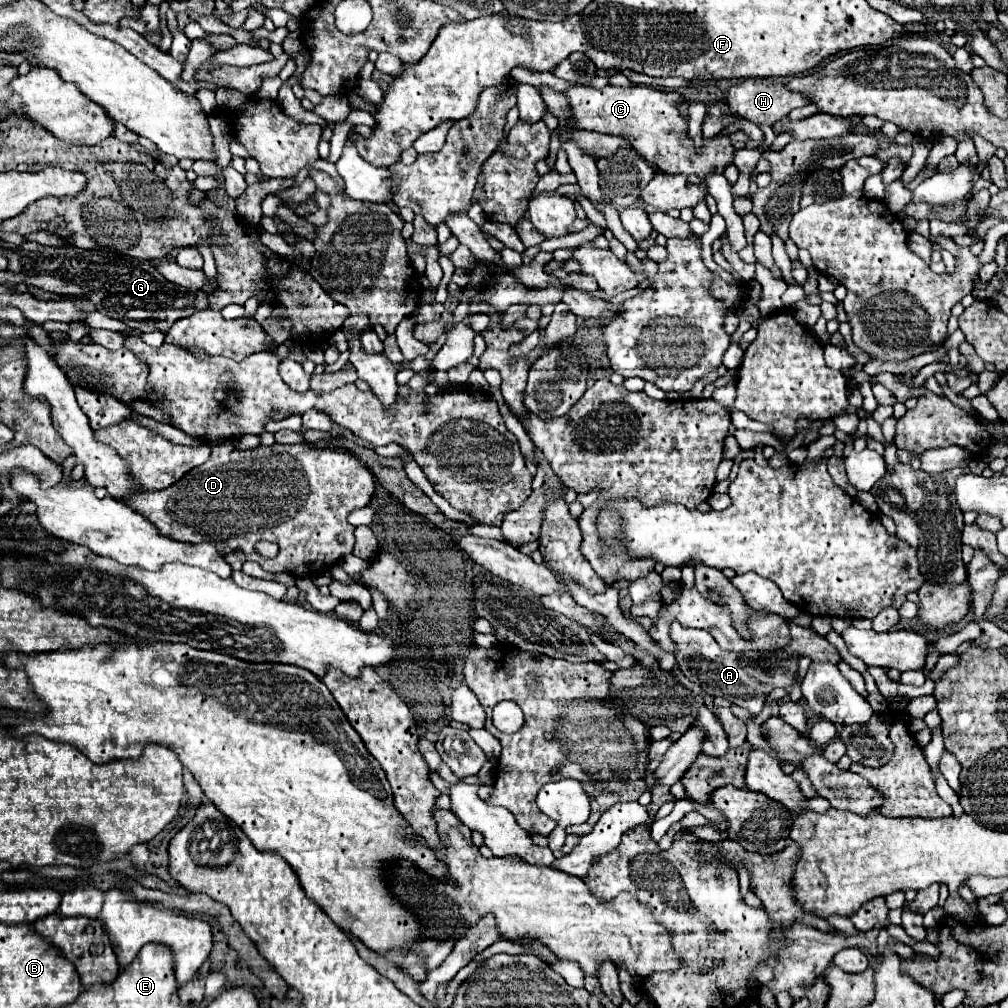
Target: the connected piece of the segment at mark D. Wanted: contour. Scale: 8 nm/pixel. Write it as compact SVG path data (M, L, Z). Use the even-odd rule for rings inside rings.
M224 440L224 442L216 442L210 446L212 448L212 454L208 458L208 462L204 462L202 466L196 466L194 470L190 470L180 482L176 482L174 486L162 490L162 492L138 492L138 494L132 494L124 500L124 504L128 504L132 510L140 512L142 516L146 516L148 520L152 520L152 524L156 524L156 528L164 534L164 536L170 536L174 540L182 540L182 542L210 542L218 548L218 552L222 556L230 554L232 550L242 550L246 554L246 560L254 560L258 562L266 572L290 572L292 576L310 576L316 572L326 572L328 568L332 568L342 556L350 554L352 548L354 548L354 526L348 524L348 514L356 508L364 508L368 502L370 502L370 496L374 494L374 478L370 474L370 470L366 468L366 464L356 458L354 454L350 454L348 450L344 448L318 448L318 446L310 446L310 444L292 444L292 446L284 446L284 444L272 444L272 446L258 446L258 448L252 448L252 450L238 450L230 440ZM260 540L270 540L270 542L276 542L280 546L280 552L276 558L272 560L266 560L262 558L260 554L256 554L254 546L256 542Z

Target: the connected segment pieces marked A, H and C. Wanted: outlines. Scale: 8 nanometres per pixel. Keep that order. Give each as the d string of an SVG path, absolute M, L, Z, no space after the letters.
M672 624L672 640L674 640L674 644L678 644L678 664L680 664L682 674L690 682L696 682L708 696L726 698L732 704L750 710L754 716L762 712L764 698L774 688L784 688L792 702L798 702L802 698L800 680L796 678L798 658L800 658L798 654L792 654L784 660L776 660L768 672L758 672L752 666L752 660L748 656L744 656L742 652L720 650L708 632L690 630L690 628L682 628L680 624Z
M750 78L728 90L728 104L742 118L772 126L776 120L788 116L790 110L810 104L810 96L790 92L780 80Z
M574 86L564 94L572 104L576 128L626 138L632 148L638 148L638 152L642 152L642 156L656 164L664 174L696 174L706 178L712 172L722 174L734 160L736 148L726 134L708 140L702 138L700 148L688 138L688 118L678 110L678 104L686 102L686 98L676 90L656 90L650 86L604 86L602 90L594 90L588 86Z

